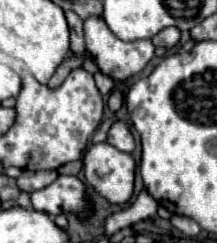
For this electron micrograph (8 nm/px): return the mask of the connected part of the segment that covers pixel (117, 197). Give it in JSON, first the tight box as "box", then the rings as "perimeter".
{"box":[83,143,135,205],"perimeter":[[[95,143],[87,149],[83,173],[85,183],[113,205],[123,205],[133,195],[135,161],[109,143]]]}

